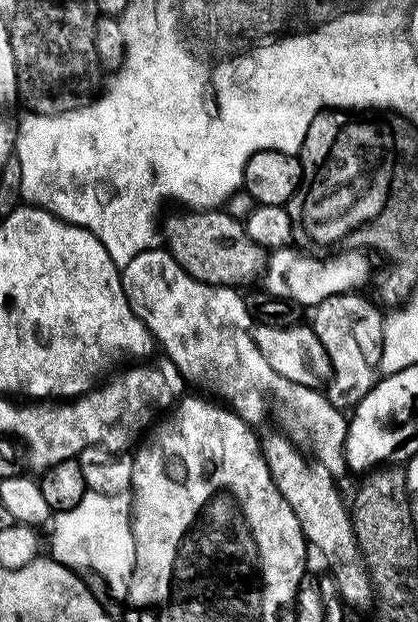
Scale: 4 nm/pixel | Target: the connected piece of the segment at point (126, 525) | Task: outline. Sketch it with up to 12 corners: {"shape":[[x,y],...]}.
{"shape":[[127,494],[62,511],[50,557],[92,594],[126,599],[135,571]]}

